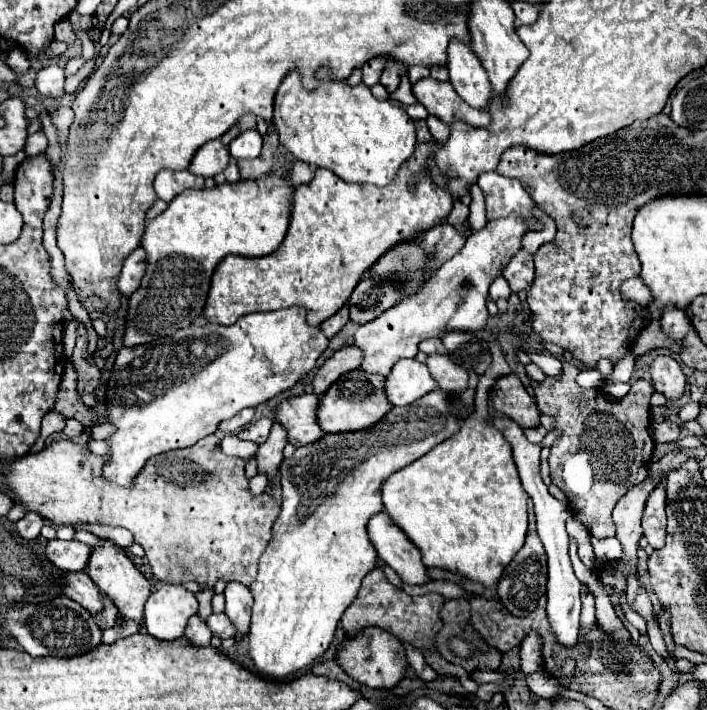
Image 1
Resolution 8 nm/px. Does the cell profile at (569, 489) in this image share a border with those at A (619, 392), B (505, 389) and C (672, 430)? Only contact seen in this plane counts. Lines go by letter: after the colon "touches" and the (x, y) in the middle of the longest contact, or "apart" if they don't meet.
A: touches (615, 398)
B: touches (537, 406)
C: touches (651, 434)

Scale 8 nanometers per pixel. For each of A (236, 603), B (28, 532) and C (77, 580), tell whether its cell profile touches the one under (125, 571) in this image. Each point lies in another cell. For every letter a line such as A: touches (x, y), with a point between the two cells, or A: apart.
A: apart
B: apart
C: touches (93, 582)

